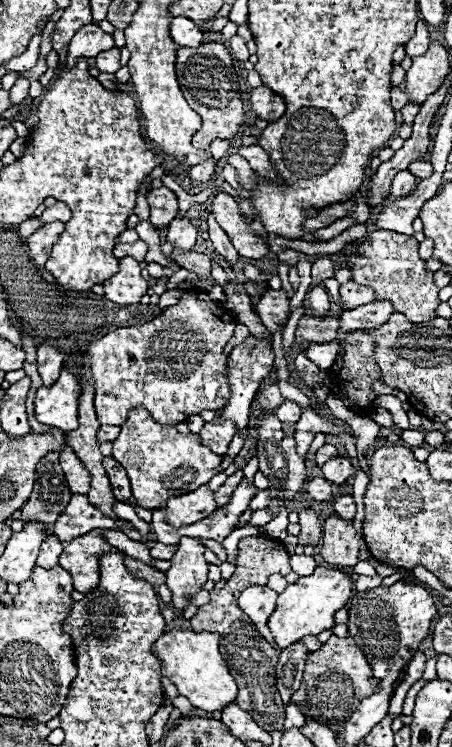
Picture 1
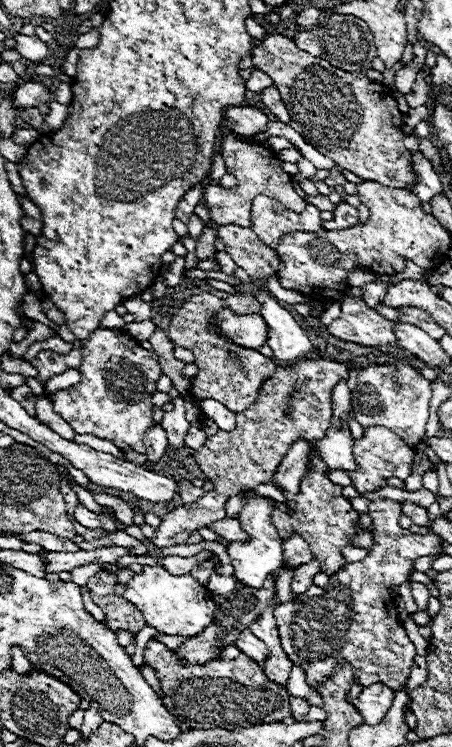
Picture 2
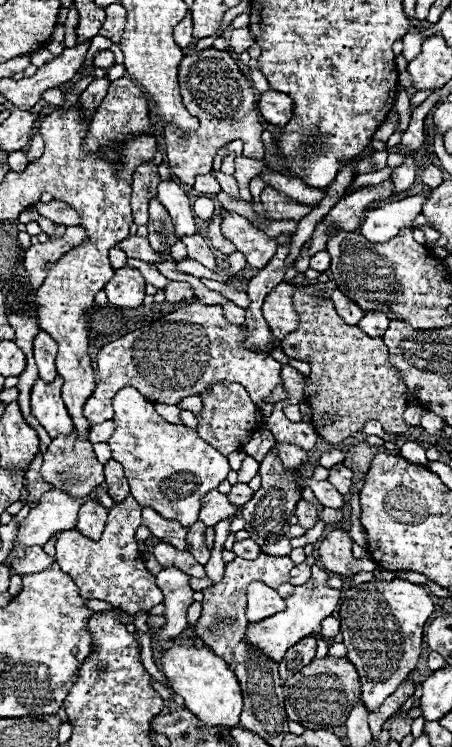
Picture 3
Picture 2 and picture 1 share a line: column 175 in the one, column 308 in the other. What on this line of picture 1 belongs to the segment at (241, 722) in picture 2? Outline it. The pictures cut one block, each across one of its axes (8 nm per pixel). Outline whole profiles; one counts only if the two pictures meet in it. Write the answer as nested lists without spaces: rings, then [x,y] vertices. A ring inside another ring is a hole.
[[[330,636],[326,644],[322,644],[316,652],[310,652],[306,658],[304,680],[298,692],[292,696],[292,702],[302,706],[302,712],[314,720],[322,720],[328,726],[344,724],[352,712],[360,706],[360,702],[374,692],[380,690],[380,682],[372,676],[372,668],[368,664],[366,654],[354,642],[352,636],[338,638]]]

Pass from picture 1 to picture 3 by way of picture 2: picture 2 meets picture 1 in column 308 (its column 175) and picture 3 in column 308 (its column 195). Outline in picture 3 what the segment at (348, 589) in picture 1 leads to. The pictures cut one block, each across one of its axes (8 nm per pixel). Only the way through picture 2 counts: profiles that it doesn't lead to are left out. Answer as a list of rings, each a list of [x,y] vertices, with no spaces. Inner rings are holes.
[[[314,564],[310,580],[306,584],[294,588],[294,604],[290,604],[284,612],[278,612],[266,620],[260,620],[258,624],[250,624],[250,628],[248,628],[250,644],[262,648],[272,660],[280,662],[282,656],[286,654],[286,650],[290,646],[298,644],[298,640],[320,634],[322,620],[328,618],[336,610],[336,606],[342,598],[342,590],[330,588],[330,586],[326,586],[326,582],[328,582],[328,572],[324,568],[320,568],[318,564]]]

